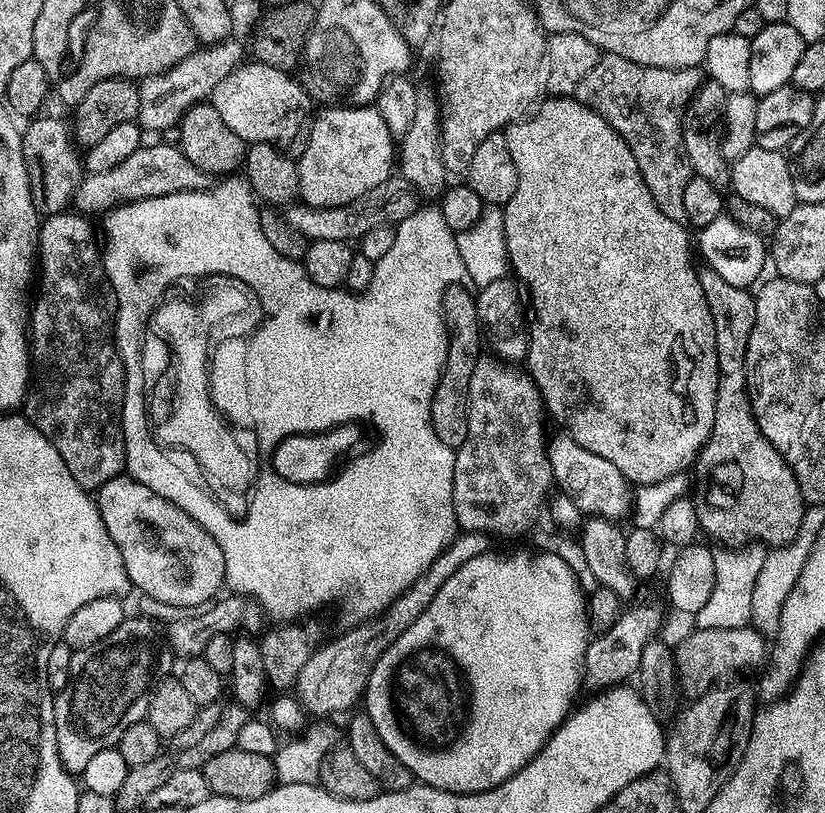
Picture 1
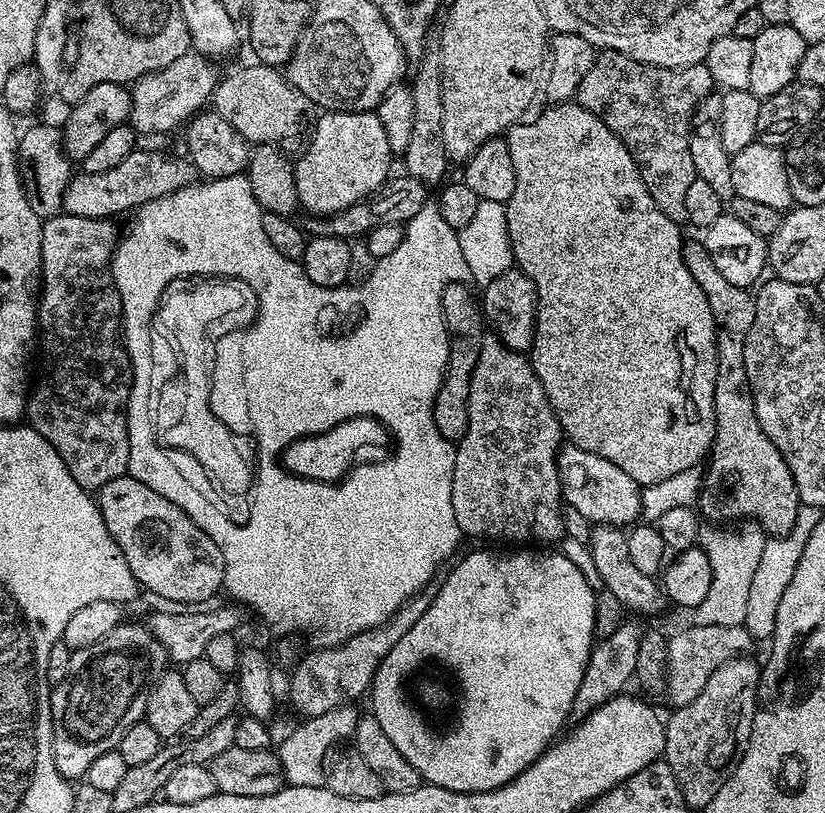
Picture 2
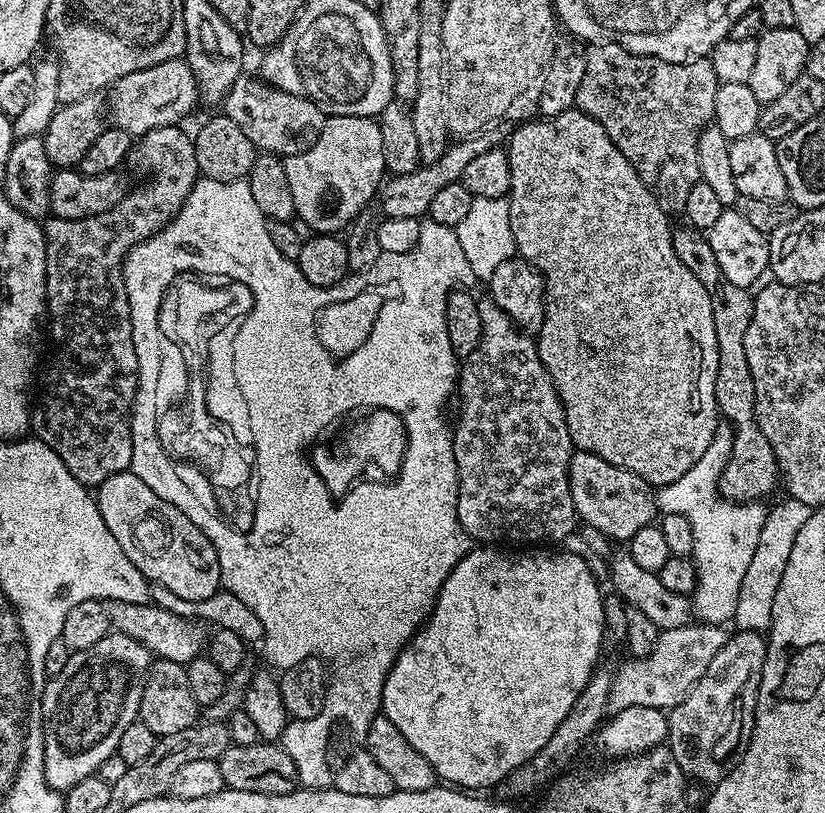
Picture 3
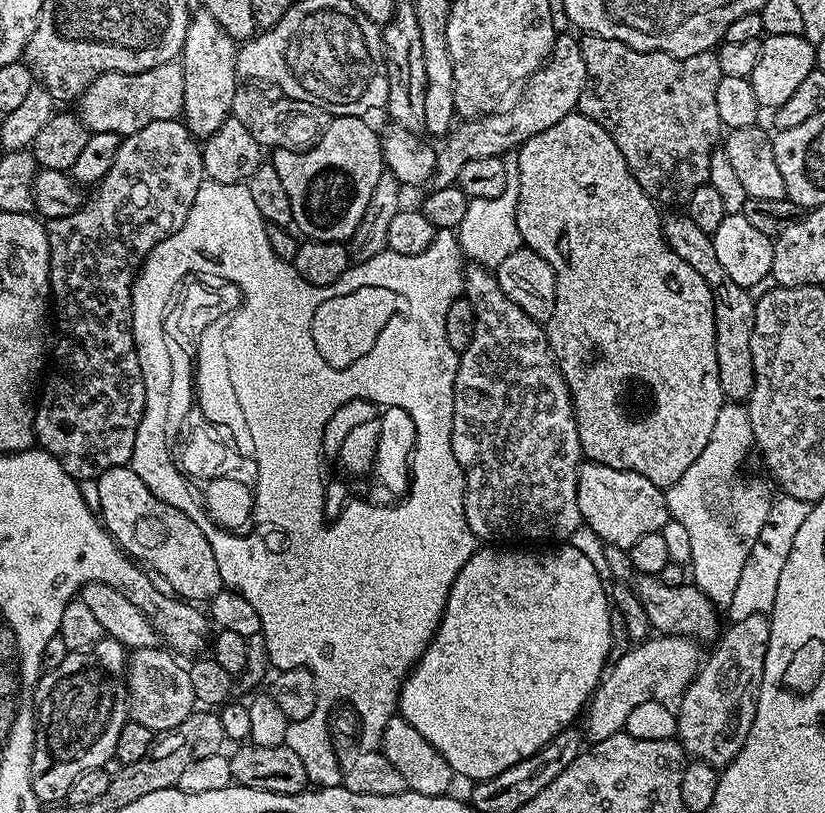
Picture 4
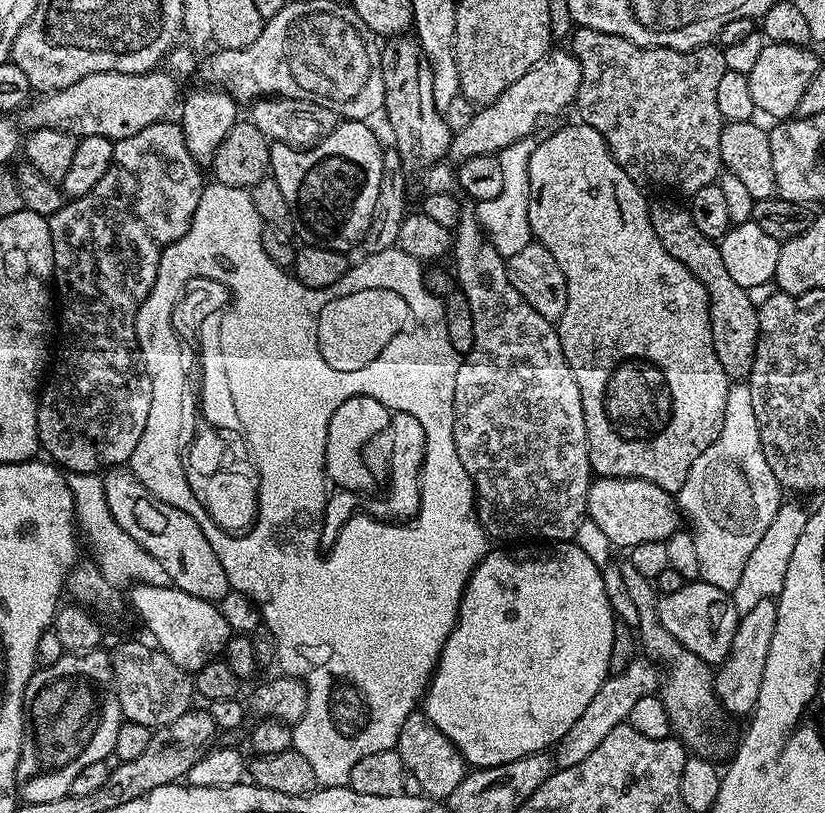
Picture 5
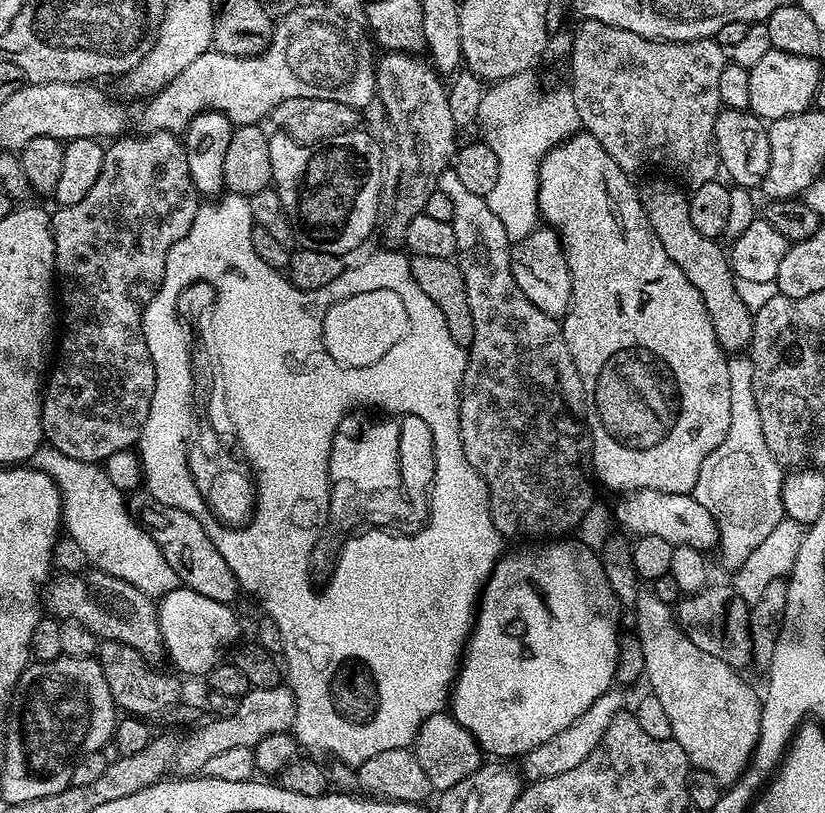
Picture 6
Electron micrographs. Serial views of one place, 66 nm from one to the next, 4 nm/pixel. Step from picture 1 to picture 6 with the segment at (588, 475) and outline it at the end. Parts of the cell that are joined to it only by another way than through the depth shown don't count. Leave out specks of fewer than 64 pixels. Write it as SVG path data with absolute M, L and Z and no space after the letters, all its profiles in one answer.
M637 488L635 492L621 495L614 504L615 523L621 524L625 533L633 537L657 536L666 538L672 545L685 544L701 550L715 549L720 543L720 532L706 506L702 506L691 494L666 494L649 488Z

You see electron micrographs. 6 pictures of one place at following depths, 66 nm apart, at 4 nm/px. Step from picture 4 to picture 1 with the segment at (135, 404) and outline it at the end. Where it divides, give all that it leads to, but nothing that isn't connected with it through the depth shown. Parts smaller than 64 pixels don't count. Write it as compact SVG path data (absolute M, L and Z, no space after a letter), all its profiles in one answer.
M65 210L52 215L41 223L40 242L38 245L38 284L40 293L35 293L34 303L30 308L30 380L28 395L22 405L23 415L35 426L38 431L51 440L52 444L62 454L62 462L66 462L66 470L78 482L78 486L89 490L98 490L110 478L121 475L125 471L126 450L124 449L124 427L120 419L124 413L124 363L120 360L120 353L116 350L114 333L116 331L116 295L114 290L106 286L106 277L101 253L98 251L98 240L92 237L92 230L80 216L71 216L71 211Z

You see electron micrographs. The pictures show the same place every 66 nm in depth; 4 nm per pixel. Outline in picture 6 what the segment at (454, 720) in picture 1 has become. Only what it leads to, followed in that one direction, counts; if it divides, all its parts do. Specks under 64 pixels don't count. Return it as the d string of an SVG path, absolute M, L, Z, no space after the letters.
M572 538L533 544L533 548L505 551L496 561L450 693L450 714L492 758L523 758L534 746L550 742L574 718L582 718L616 678L622 605L612 592L599 555Z

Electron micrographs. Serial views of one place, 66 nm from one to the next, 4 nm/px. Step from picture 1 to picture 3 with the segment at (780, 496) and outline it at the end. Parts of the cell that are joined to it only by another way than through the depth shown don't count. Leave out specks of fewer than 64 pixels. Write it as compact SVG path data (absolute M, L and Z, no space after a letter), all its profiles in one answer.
M673 227L674 254L678 254L682 266L686 266L710 293L714 334L718 338L718 374L714 382L716 410L732 425L732 449L720 475L720 494L733 502L760 502L765 499L763 496L775 490L776 484L778 488L778 469L774 450L756 421L754 378L750 378L750 362L746 362L746 329L754 314L754 296L749 289L734 286L734 282L722 274L722 266L718 266L718 258L714 258L714 250L710 250L708 237L701 229L683 227Z

